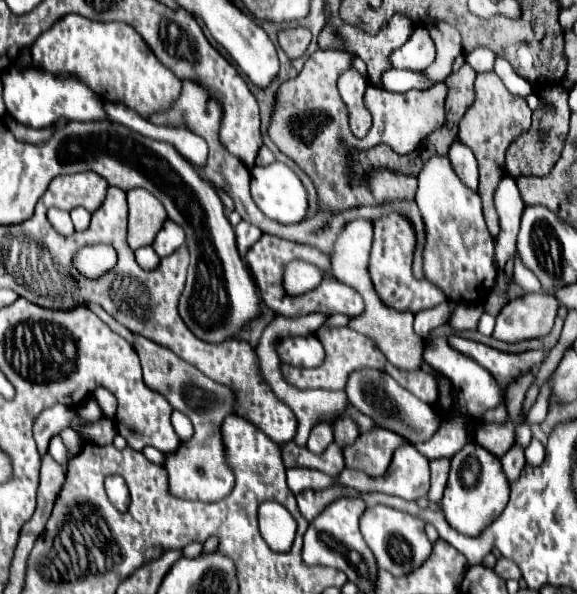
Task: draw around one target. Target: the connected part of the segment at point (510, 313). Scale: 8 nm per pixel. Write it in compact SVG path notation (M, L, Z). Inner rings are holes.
M534 292L512 298L496 316L494 338L504 342L520 342L538 338L552 330L560 300L548 292Z

